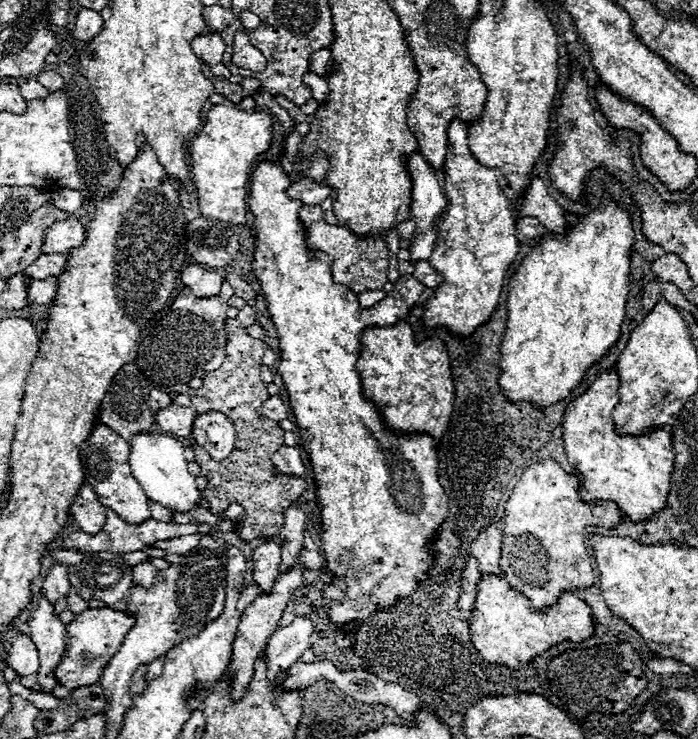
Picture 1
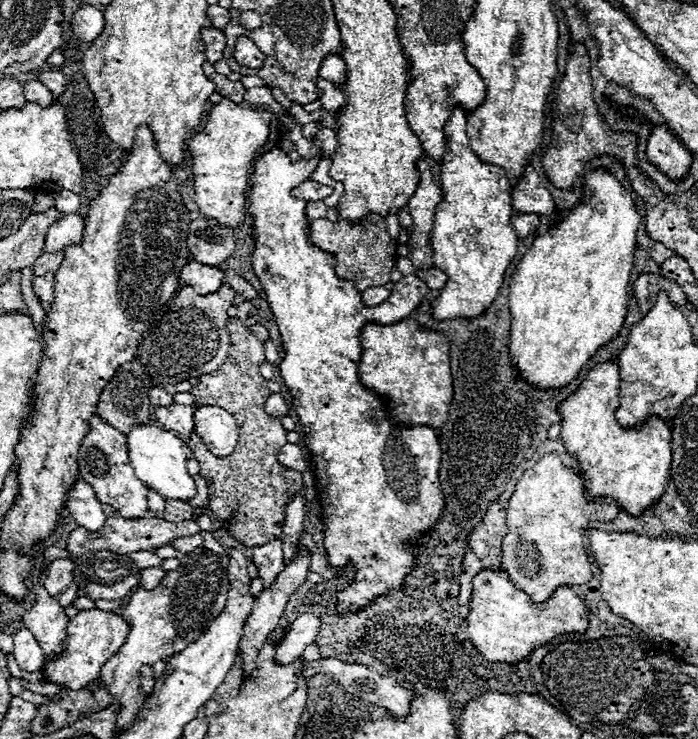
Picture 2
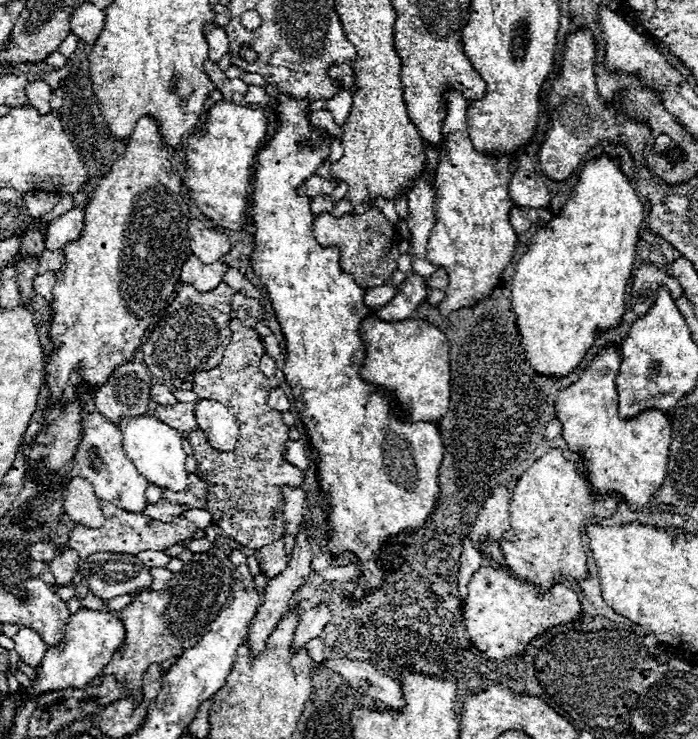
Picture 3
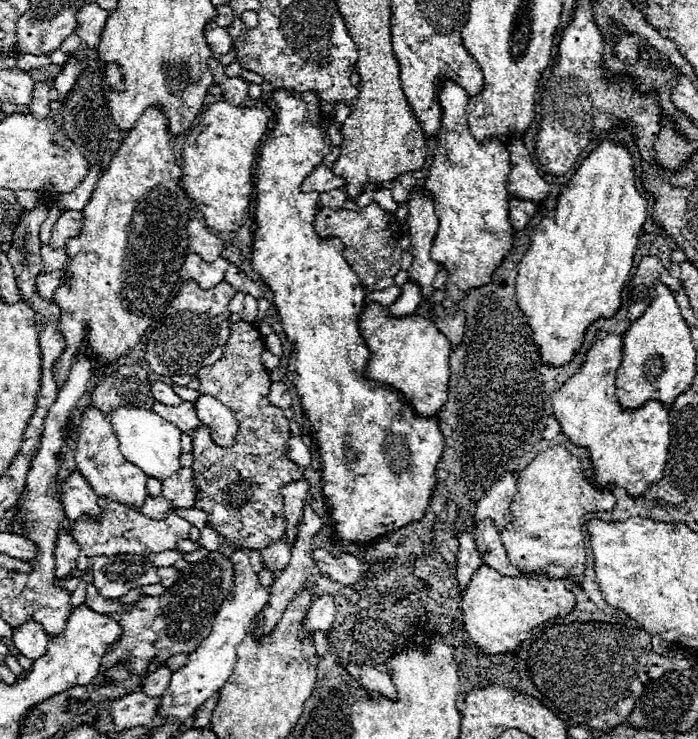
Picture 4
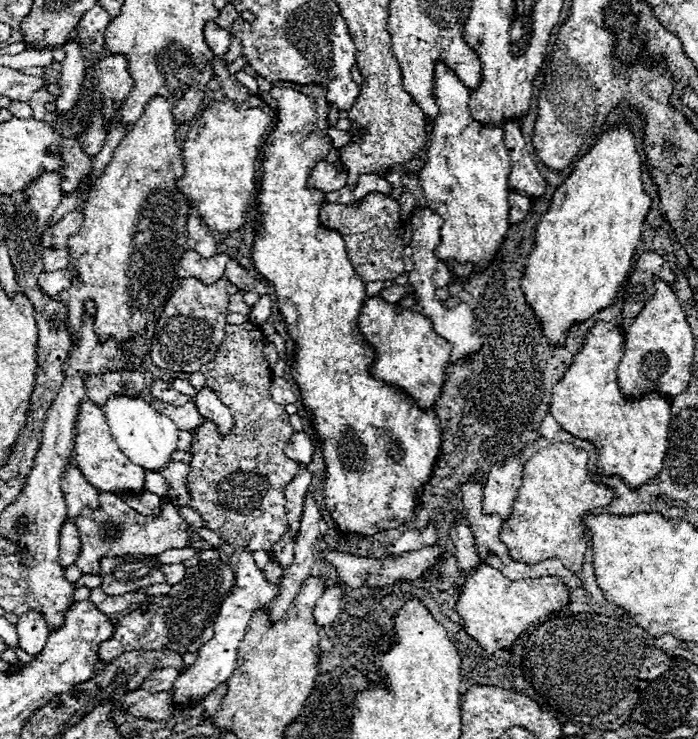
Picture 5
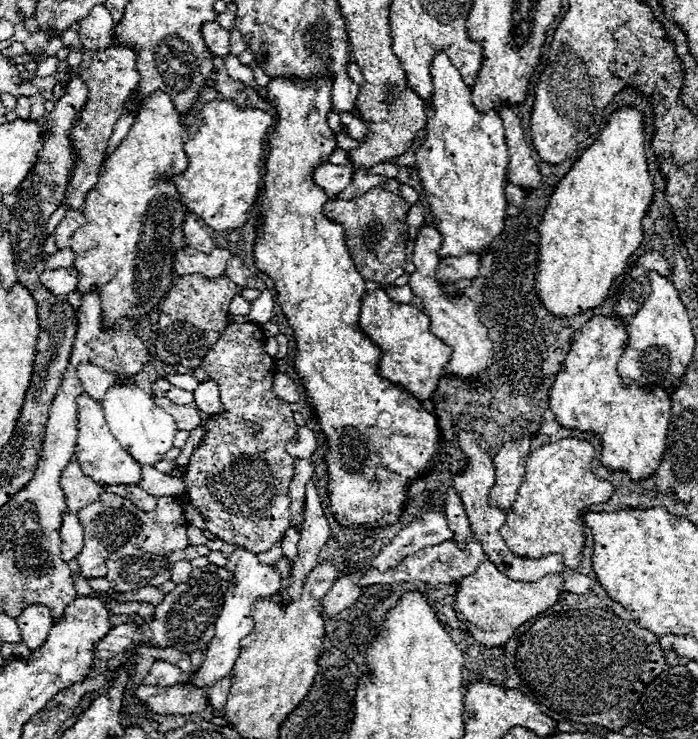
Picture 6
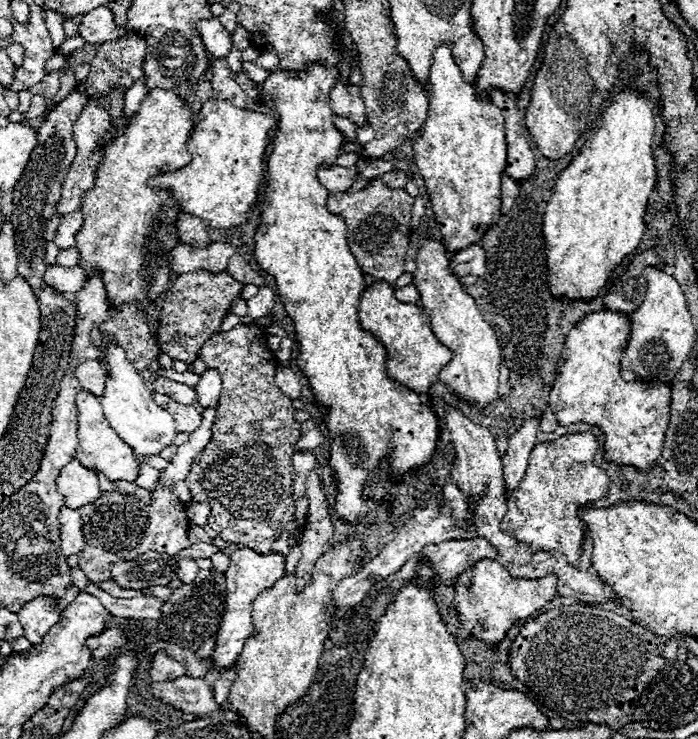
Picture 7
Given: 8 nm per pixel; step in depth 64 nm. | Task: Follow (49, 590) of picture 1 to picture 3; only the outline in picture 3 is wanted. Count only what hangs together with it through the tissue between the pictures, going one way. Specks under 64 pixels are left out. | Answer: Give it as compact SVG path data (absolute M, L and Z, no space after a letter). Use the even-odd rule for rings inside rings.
M66 546L66 548L62 548L62 554L58 554L50 562L50 568L52 568L52 576L54 576L54 588L68 586L78 572L78 554Z

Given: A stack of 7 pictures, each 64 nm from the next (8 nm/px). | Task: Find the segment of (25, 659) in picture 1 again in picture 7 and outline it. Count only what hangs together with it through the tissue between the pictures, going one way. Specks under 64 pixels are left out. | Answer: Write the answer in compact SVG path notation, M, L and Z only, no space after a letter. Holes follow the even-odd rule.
M44 596L34 598L18 612L20 624L24 628L24 638L32 646L40 644L44 640L46 632L58 622L58 616L60 616L60 612L56 610L52 598L44 598Z

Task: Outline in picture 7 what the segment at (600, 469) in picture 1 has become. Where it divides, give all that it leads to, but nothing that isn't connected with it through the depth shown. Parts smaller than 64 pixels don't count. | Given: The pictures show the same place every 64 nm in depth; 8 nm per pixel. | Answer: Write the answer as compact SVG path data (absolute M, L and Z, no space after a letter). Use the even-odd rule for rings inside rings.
M594 312L578 322L568 338L562 358L562 368L550 390L548 406L558 424L570 426L576 422L598 426L604 432L604 460L624 466L634 466L646 472L662 454L664 434L670 414L670 386L664 382L624 382L620 374L620 356L624 354L630 334L630 322L620 312Z

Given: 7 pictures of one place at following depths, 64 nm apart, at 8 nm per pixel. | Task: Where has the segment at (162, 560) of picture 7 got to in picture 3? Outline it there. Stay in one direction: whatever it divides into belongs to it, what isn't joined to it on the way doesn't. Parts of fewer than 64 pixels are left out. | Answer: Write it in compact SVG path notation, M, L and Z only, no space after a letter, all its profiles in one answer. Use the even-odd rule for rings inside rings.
M98 552L84 558L80 572L88 582L92 594L100 600L110 600L122 594L136 594L140 588L148 588L152 576L136 556Z

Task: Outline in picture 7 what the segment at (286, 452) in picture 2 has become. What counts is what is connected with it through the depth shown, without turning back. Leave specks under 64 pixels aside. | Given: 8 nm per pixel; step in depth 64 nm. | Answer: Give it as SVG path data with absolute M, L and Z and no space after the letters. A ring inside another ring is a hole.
M306 420L300 424L300 440L294 446L294 452L310 452L314 448L318 448L322 444L322 434L316 428L316 424L312 420Z

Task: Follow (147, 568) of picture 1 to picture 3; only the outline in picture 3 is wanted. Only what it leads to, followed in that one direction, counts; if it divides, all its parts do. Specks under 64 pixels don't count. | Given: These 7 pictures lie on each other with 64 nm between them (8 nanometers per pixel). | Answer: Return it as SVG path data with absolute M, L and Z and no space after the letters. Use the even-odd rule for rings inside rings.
M150 568L150 574L152 574L150 590L162 590L162 586L166 586L166 582L172 578L174 572L170 572L166 568Z

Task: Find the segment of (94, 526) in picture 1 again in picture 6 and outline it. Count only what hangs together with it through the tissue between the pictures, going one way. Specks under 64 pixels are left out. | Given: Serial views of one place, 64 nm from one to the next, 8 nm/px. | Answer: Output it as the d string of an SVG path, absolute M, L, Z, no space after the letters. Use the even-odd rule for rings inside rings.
M70 462L66 466L66 470L60 476L60 486L64 490L66 496L66 506L70 514L76 514L80 508L84 508L86 504L98 502L98 496L104 492L102 486L98 486L96 482L92 482L82 468L78 466L78 462Z

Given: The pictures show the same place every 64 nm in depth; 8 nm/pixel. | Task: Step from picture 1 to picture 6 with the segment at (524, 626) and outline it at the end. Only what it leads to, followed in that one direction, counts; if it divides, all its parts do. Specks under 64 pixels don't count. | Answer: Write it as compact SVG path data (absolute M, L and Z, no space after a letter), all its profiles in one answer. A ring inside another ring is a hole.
M482 562L478 570L458 584L458 594L454 602L454 610L458 620L466 626L466 632L484 644L486 648L504 646L514 632L526 624L530 618L546 612L556 606L562 596L562 578L556 574L546 574L536 582L516 582L502 574L492 562Z

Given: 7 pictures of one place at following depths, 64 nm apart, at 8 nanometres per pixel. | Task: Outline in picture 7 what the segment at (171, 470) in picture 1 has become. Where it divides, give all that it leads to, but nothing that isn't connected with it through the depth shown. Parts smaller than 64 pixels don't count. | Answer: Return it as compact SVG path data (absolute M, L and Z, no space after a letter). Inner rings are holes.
M110 346L106 352L106 362L108 362L108 372L110 380L106 380L106 390L104 396L100 398L104 406L106 420L114 428L114 432L126 442L136 456L154 456L160 454L166 446L172 444L176 436L176 422L174 418L162 410L154 400L138 372L132 368L132 364L126 360L126 354L118 346Z

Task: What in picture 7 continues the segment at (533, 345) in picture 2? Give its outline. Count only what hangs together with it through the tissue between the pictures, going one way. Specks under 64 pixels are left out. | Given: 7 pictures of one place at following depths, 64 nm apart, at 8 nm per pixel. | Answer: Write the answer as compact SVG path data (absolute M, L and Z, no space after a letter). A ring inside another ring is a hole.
M628 88L624 92L620 92L614 102L606 108L604 112L604 124L602 128L594 134L594 138L590 142L584 144L584 148L574 156L574 160L570 162L570 166L560 174L560 178L556 180L556 186L552 190L552 198L548 202L548 212L544 214L544 228L542 228L542 234L544 234L544 244L546 244L546 270L548 270L548 276L546 276L546 284L550 288L550 294L554 298L560 298L560 296L566 296L570 300L584 300L584 302L590 302L594 300L600 290L606 286L610 274L622 264L622 260L636 250L636 246L640 244L642 236L644 236L644 214L646 214L646 204L648 204L648 198L654 190L654 184L656 184L656 166L654 166L654 158L652 158L652 136L654 136L654 104L644 98L642 94L638 94L634 88Z

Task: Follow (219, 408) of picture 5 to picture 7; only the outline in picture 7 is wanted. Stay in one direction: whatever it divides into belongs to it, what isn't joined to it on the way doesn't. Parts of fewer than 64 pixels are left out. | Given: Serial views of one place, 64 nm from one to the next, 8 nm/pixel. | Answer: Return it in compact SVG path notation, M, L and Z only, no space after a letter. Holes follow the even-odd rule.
M206 370L196 384L196 402L202 408L218 408L222 392L222 380L216 370Z

